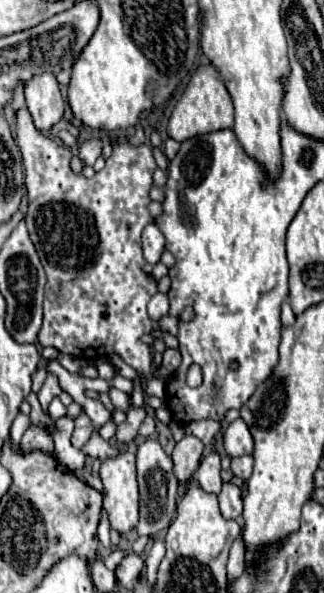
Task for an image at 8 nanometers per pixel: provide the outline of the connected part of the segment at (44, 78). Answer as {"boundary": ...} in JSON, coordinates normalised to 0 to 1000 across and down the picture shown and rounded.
{"boundary":[[[160,123],[105,126],[93,137],[74,140],[80,150],[80,177],[105,197],[105,211],[123,221],[154,221],[160,207],[185,204],[198,194],[198,170]]]}

